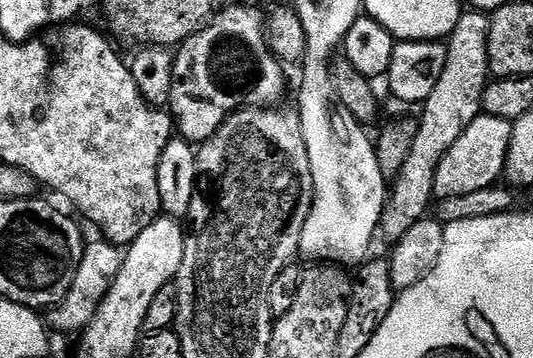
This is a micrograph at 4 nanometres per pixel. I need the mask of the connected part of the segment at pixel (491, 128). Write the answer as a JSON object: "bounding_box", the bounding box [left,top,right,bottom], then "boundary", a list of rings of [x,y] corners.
{"bounding_box":[435,113,512,200],"boundary":[[[480,113],[457,141],[441,157],[441,165],[437,165],[437,177],[435,178],[436,200],[449,197],[466,197],[468,193],[477,193],[477,189],[489,189],[496,186],[503,179],[505,169],[505,157],[509,151],[511,140],[512,120],[493,117]]]}

